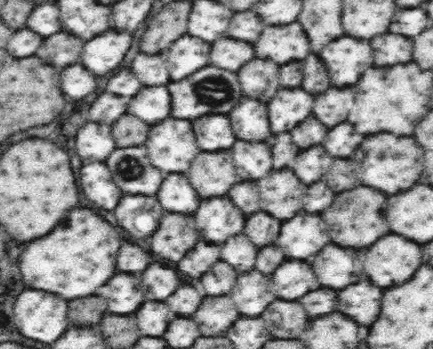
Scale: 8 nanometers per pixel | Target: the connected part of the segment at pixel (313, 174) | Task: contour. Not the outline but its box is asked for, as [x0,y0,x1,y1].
[295,146,333,184]

